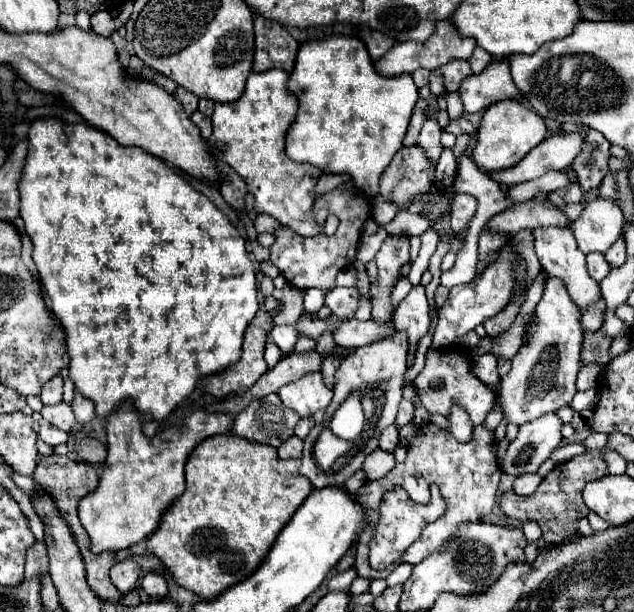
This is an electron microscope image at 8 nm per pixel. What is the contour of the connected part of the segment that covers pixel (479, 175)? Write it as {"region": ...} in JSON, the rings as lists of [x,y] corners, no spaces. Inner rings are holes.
{"region":[[[463,155],[459,161],[455,187],[459,193],[471,193],[479,203],[477,213],[469,225],[469,233],[473,233],[473,235],[479,235],[481,229],[485,227],[485,223],[493,215],[497,215],[513,205],[513,203],[509,203],[507,195],[503,195],[501,187],[495,181],[489,181],[487,175],[481,169],[477,169],[477,165],[467,155]]]}

